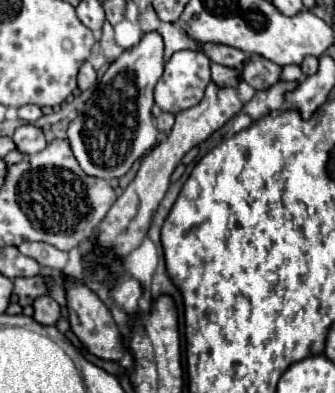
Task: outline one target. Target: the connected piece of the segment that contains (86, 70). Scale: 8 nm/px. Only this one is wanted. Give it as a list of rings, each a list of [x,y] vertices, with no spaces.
[[[84,61],[82,67],[80,67],[80,71],[78,71],[78,87],[80,87],[80,91],[86,91],[94,83],[96,83],[96,71],[90,65],[90,61]]]

